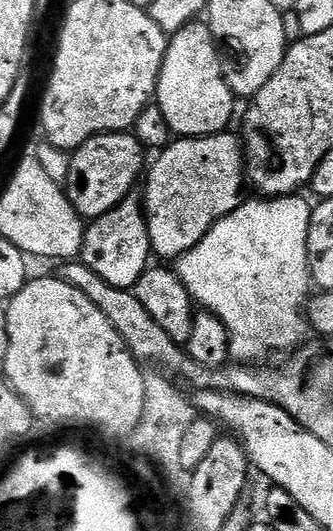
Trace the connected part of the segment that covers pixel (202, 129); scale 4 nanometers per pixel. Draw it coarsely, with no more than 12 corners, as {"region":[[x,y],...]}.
{"region":[[207,22],[169,38],[154,102],[173,136],[229,130]]}

